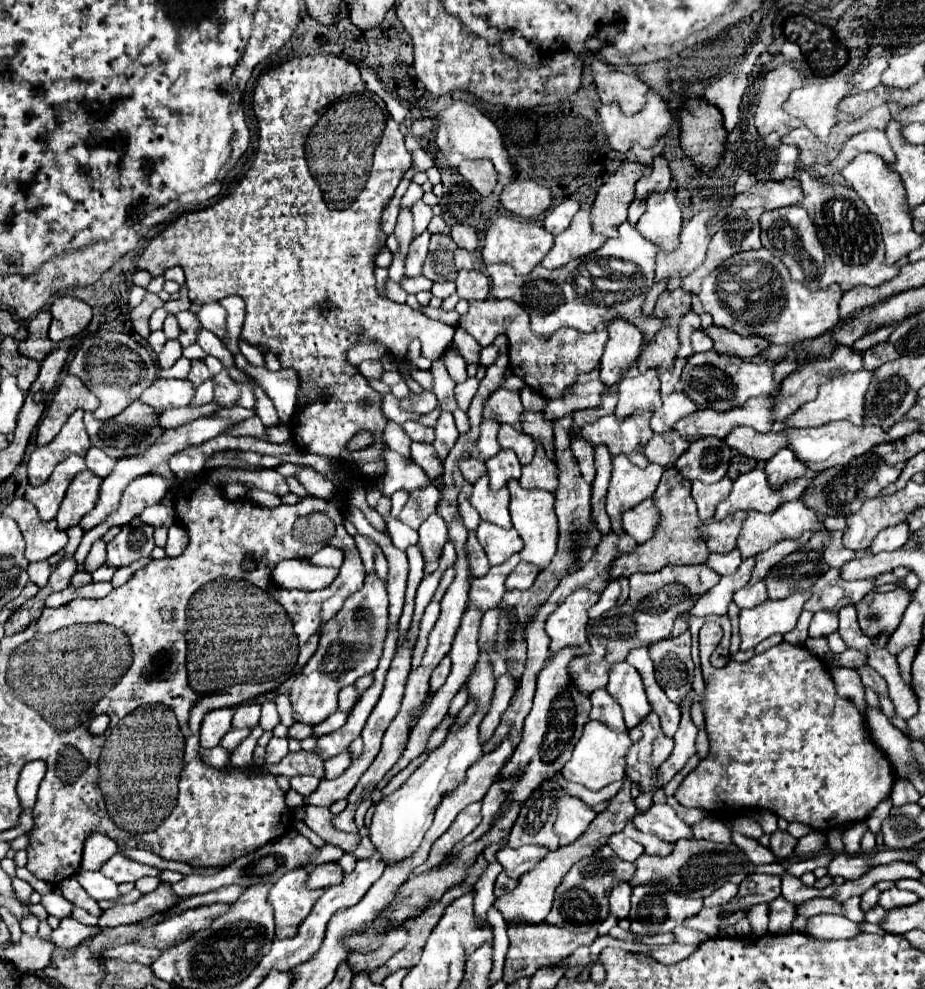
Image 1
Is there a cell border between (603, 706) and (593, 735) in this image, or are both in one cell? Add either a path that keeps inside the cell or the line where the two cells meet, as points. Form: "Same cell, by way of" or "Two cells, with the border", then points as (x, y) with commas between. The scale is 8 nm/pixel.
Two cells, with the border (591, 719), (599, 720), (600, 722), (607, 724), (612, 730), (615, 731), (627, 731)

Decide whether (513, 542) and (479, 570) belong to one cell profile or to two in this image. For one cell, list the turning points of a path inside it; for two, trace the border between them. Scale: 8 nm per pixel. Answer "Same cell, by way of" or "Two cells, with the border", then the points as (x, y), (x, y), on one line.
Two cells, with the border (476, 531), (478, 542), (480, 542), (480, 544), (482, 545), (482, 548), (484, 549), (484, 552), (486, 553), (486, 556), (488, 557), (491, 566)

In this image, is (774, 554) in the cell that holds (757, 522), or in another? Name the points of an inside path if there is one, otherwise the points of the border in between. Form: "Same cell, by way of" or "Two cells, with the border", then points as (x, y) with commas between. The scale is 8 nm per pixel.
Two cells, with the border (756, 557), (760, 552), (764, 552), (764, 550), (776, 544), (777, 541), (796, 539), (807, 531)

